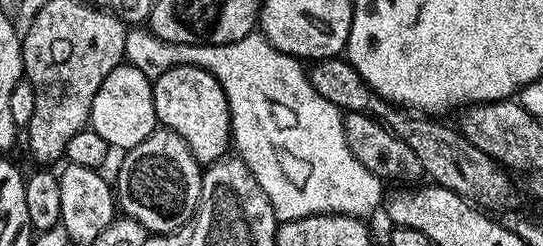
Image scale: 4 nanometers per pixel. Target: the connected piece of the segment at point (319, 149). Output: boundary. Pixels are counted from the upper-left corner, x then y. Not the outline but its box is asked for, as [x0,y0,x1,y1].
[125,27,384,222]

